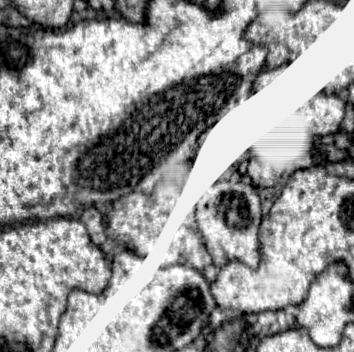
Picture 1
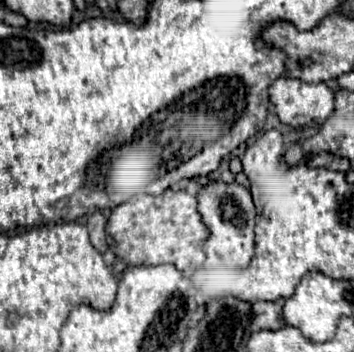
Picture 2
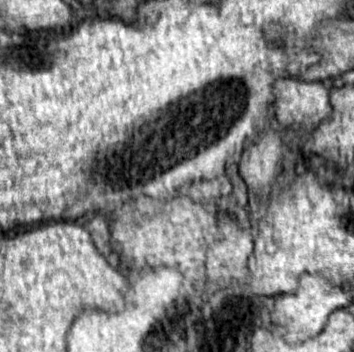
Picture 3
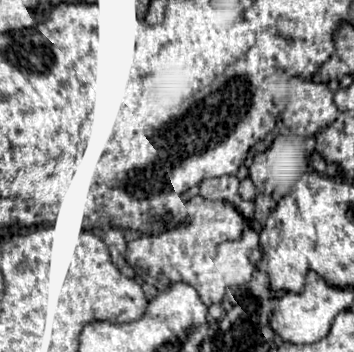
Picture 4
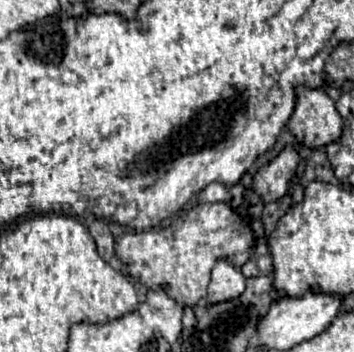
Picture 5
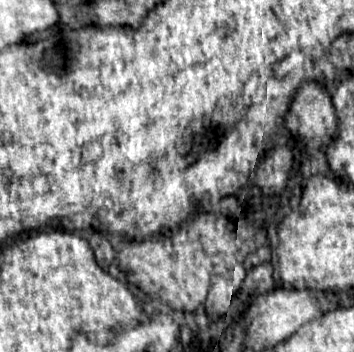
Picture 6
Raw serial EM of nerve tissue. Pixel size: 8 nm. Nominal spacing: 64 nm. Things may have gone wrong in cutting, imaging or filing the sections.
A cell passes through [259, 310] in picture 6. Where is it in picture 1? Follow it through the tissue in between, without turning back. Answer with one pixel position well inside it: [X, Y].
[334, 300]

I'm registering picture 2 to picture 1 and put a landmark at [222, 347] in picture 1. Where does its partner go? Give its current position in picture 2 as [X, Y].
[206, 342]

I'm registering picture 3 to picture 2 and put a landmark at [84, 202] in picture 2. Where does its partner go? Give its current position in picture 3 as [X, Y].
[83, 201]

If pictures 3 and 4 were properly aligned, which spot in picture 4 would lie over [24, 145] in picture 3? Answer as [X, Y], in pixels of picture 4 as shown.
[23, 158]

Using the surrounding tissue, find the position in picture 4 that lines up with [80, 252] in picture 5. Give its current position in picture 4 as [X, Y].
[94, 263]

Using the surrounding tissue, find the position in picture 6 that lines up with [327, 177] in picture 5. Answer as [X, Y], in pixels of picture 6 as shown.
[323, 170]

